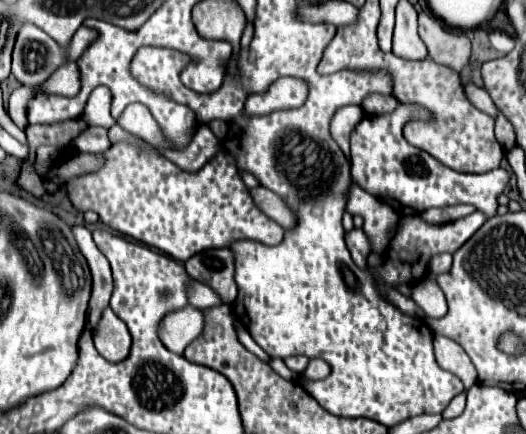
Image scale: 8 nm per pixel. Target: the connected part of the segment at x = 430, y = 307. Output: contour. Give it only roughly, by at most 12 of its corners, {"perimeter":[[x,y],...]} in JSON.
{"perimeter":[[436,281],[413,286],[411,298],[427,318],[443,318],[447,300]]}

